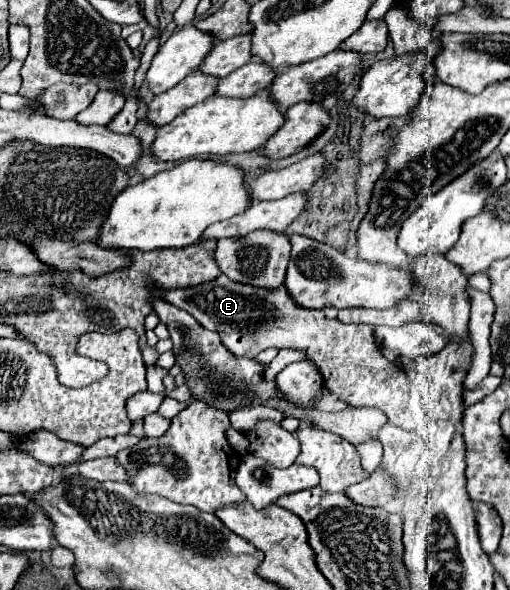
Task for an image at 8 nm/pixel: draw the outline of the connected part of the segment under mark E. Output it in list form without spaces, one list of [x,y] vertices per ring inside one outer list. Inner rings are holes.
[[[226,275],[198,287],[164,293],[164,299],[188,311],[206,329],[216,331],[234,357],[254,359],[268,347],[302,351],[306,353],[306,361],[320,369],[330,393],[356,407],[382,409],[390,423],[402,429],[416,427],[416,403],[410,395],[408,377],[374,345],[370,325],[342,323],[338,319],[328,319],[322,309],[304,309],[294,303],[286,285],[278,289],[260,289],[234,283]],[[266,311],[274,311],[274,317],[266,317]]]

